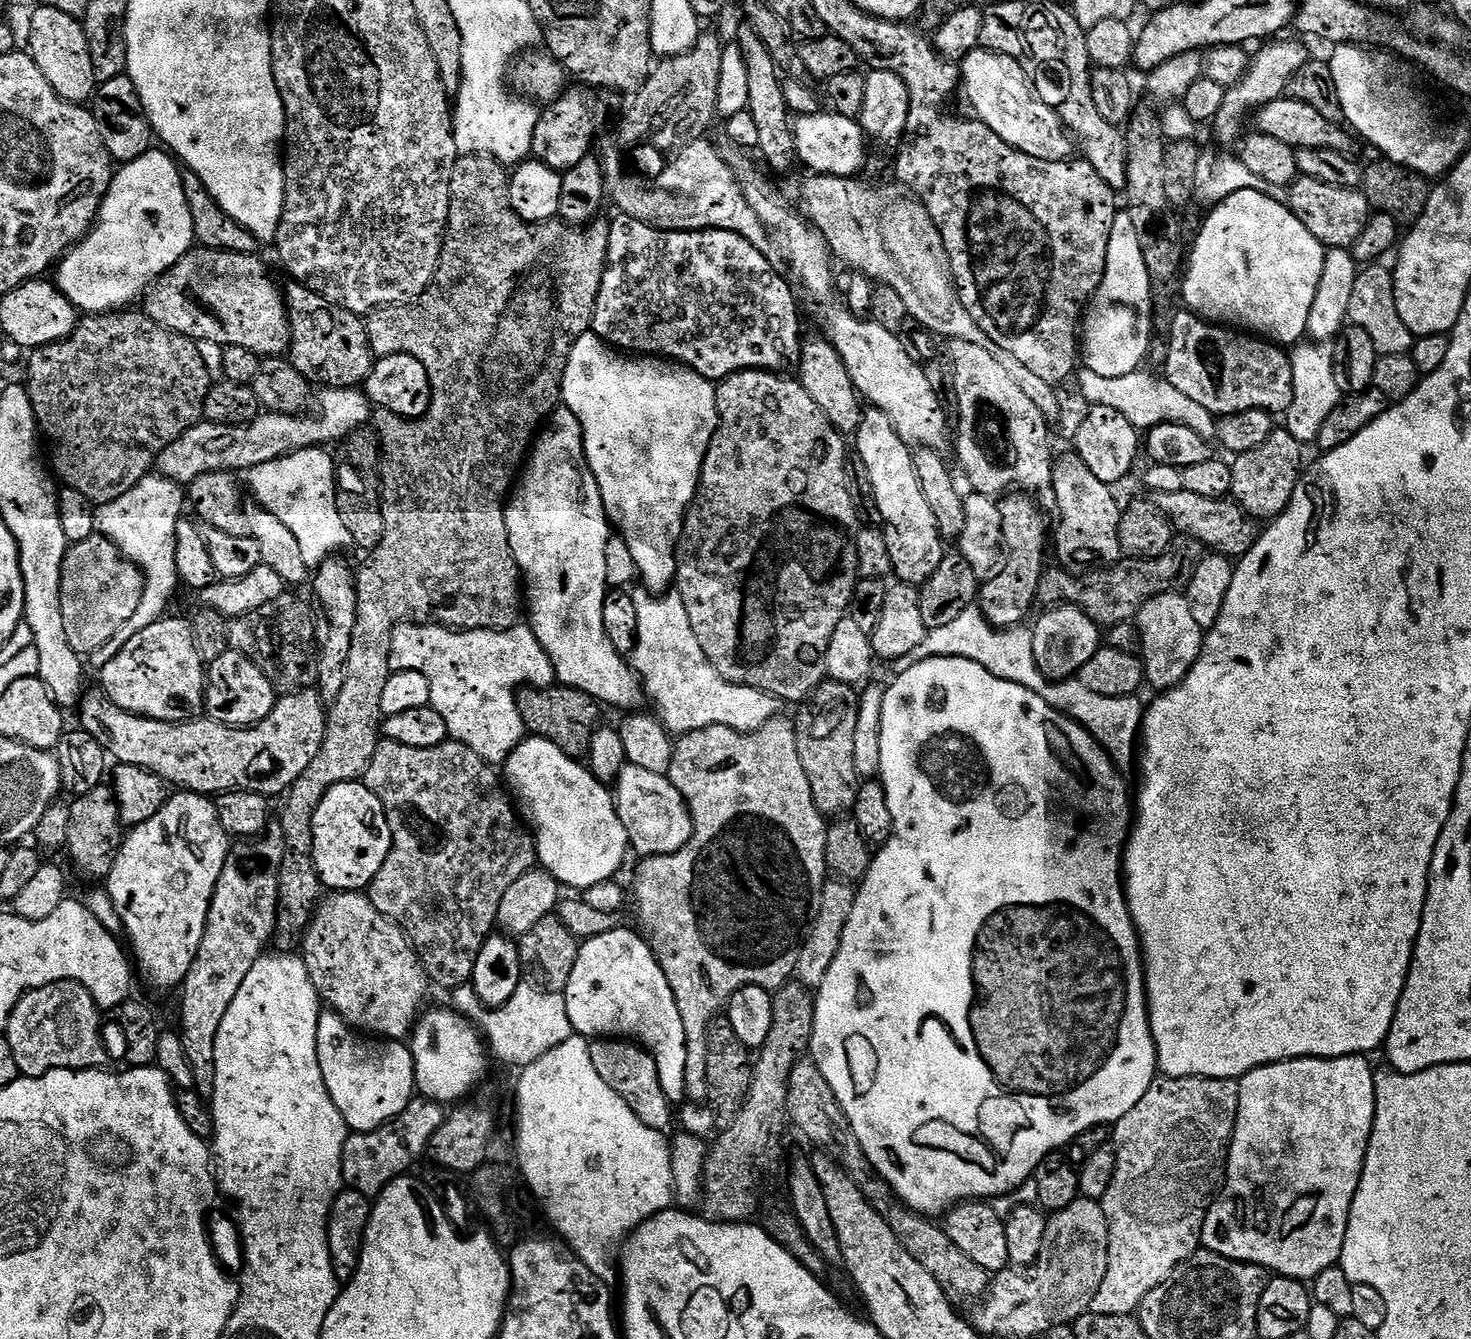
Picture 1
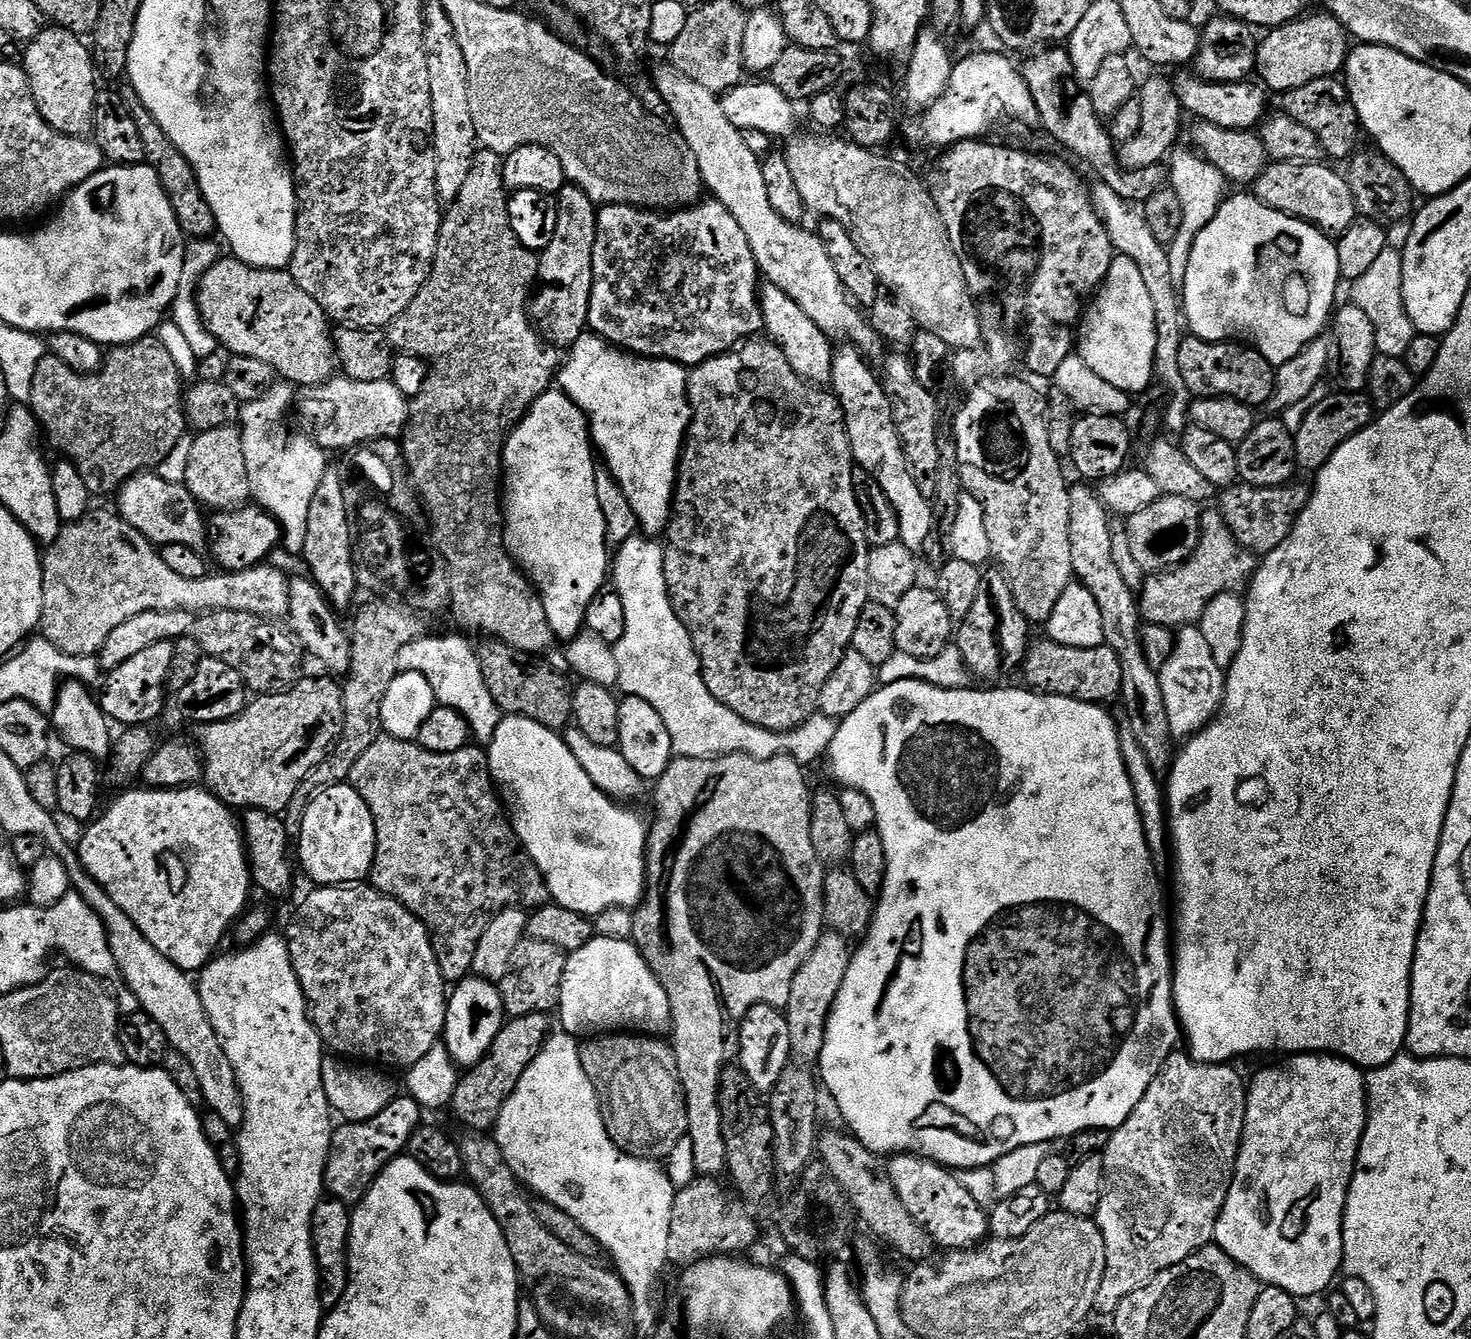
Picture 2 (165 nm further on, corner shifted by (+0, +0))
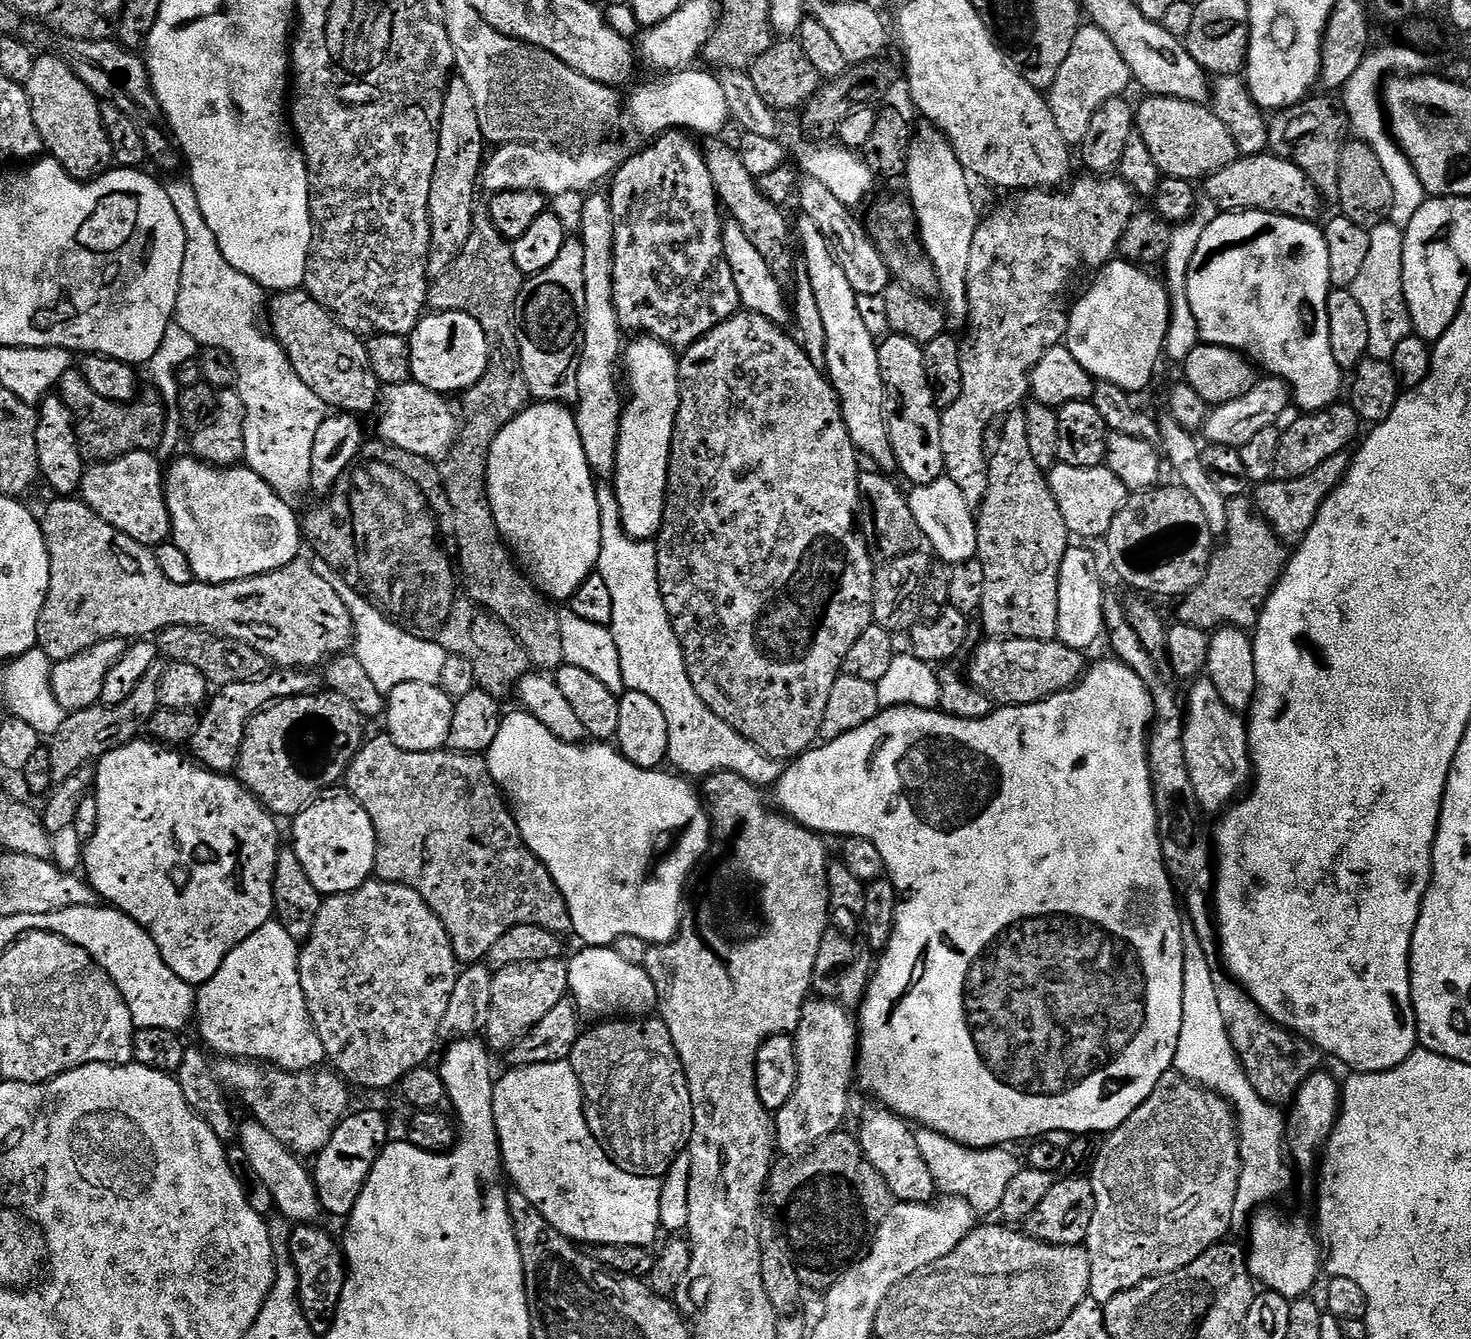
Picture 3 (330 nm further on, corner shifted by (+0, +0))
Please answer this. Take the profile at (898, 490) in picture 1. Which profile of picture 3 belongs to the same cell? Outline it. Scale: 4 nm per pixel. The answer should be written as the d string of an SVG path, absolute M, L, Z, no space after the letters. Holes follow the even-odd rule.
M808 214L795 221L794 232L798 237L798 252L810 274L810 286L814 286L814 299L822 314L826 330L826 375L832 381L832 389L840 398L842 418L852 443L861 453L873 460L875 467L885 474L897 471L894 450L888 437L888 417L884 411L884 383L878 366L878 340L862 322L861 311L854 286L846 278L846 270L838 266L832 247L826 242L822 230L818 230L815 215Z

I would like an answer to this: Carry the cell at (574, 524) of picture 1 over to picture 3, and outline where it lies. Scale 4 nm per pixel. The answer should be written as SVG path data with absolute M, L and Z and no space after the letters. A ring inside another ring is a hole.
M533 403L518 413L500 431L498 438L494 438L488 455L488 497L496 525L524 575L549 601L571 601L574 590L578 590L578 586L597 571L602 526L596 485L597 481L586 462L586 450L582 450L582 438L578 438L571 407Z

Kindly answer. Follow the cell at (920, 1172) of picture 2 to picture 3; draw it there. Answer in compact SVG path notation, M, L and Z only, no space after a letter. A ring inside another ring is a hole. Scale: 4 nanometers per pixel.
M873 1105L863 1110L860 1128L856 1130L856 1137L864 1156L886 1179L893 1199L899 1203L931 1203L938 1189L930 1169L920 1154L913 1127L903 1117L899 1117L883 1105Z

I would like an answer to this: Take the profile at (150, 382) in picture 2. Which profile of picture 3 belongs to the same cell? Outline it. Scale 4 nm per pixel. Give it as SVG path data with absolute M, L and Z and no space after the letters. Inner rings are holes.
M79 370L64 374L58 385L58 394L70 406L72 419L76 422L76 437L80 451L89 461L113 460L131 452L152 452L161 447L163 438L165 407L159 399L137 399L131 404L119 404L94 394L82 378Z

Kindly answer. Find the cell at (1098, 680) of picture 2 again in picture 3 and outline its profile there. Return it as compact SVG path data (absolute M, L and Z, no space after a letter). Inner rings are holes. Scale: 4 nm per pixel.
M984 638L972 652L966 676L997 705L1037 704L1079 684L1086 671L1084 656L1081 649L1066 646L1057 639Z

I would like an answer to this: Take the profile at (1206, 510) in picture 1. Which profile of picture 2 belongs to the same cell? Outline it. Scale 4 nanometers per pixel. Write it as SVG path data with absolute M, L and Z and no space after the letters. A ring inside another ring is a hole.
M1237 482L1223 489L1219 493L1218 511L1226 518L1234 538L1246 546L1246 550L1256 553L1257 557L1263 558L1269 552L1278 550L1282 542L1294 530L1302 510L1306 510L1310 495L1309 485L1289 482L1280 488L1259 488L1253 484Z

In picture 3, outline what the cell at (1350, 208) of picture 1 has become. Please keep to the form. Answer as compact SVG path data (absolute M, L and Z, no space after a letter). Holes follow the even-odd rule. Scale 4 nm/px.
M1271 154L1240 156L1230 166L1207 176L1202 192L1217 209L1225 212L1273 212L1295 220L1316 222L1322 207L1320 191L1306 178L1304 171L1294 162Z

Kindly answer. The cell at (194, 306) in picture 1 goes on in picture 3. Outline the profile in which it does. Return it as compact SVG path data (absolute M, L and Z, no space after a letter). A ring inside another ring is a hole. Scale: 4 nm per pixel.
M307 290L275 293L270 300L270 316L271 312L271 335L286 350L298 378L322 398L325 406L353 414L377 411L382 385L370 366L368 346L361 337L343 328Z

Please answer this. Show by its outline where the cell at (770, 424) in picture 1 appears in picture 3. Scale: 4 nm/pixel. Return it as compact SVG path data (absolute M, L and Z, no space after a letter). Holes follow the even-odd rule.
M741 310L726 322L714 326L714 330L710 330L702 338L698 338L698 342L694 342L689 348L683 349L682 355L679 357L680 405L678 406L678 418L674 426L672 453L668 463L668 493L664 503L664 521L660 527L660 534L655 537L654 543L656 545L656 565L658 566L658 582L660 583L662 602L666 606L666 614L670 618L674 634L682 646L686 670L690 674L690 682L694 686L698 698L702 698L702 702L706 702L709 710L714 714L718 714L718 718L722 718L722 722L726 722L734 730L738 730L738 734L742 734L742 738L746 738L754 746L758 746L765 756L775 760L792 762L795 761L797 756L803 756L809 748L820 740L822 718L826 718L826 706L830 702L830 690L834 690L834 682L842 675L846 654L850 650L850 646L854 646L854 642L858 642L862 630L866 630L874 622L872 618L872 591L874 590L876 574L874 561L872 555L868 553L866 538L858 520L856 524L856 512L858 516L861 511L860 473L862 465L856 461L858 449L852 443L850 434L846 430L846 422L842 418L842 410L840 409L840 398L832 389L832 381L828 379L827 375L821 368L814 366L814 362L810 362L810 358L806 358L806 354L800 348L799 342L789 333L787 336L784 331L785 329L781 325L762 318L762 314Z

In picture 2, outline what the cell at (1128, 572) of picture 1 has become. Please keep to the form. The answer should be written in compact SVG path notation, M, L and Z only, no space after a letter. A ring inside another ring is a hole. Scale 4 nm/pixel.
M1218 510L1205 515L1200 521L1198 550L1186 562L1165 572L1145 575L1144 586L1138 592L1140 619L1146 624L1166 626L1179 630L1199 625L1206 606L1227 592L1243 593L1252 582L1258 567L1256 553L1246 550L1230 530L1224 515Z

